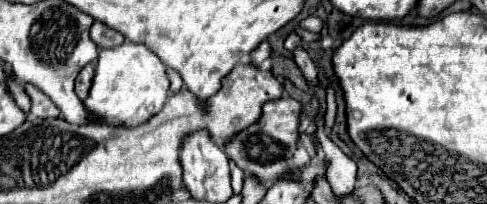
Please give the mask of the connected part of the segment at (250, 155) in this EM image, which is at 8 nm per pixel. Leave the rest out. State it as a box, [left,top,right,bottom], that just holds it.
[223,96,301,180]

